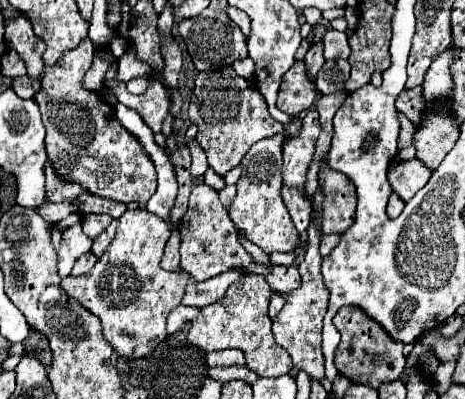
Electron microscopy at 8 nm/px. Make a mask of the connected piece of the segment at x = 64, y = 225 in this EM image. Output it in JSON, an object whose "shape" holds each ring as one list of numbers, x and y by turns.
{"shape":[[70,215,54,225,52,243,58,253,58,273,60,277,68,277,76,259,90,251,92,239,82,231,82,217]]}

